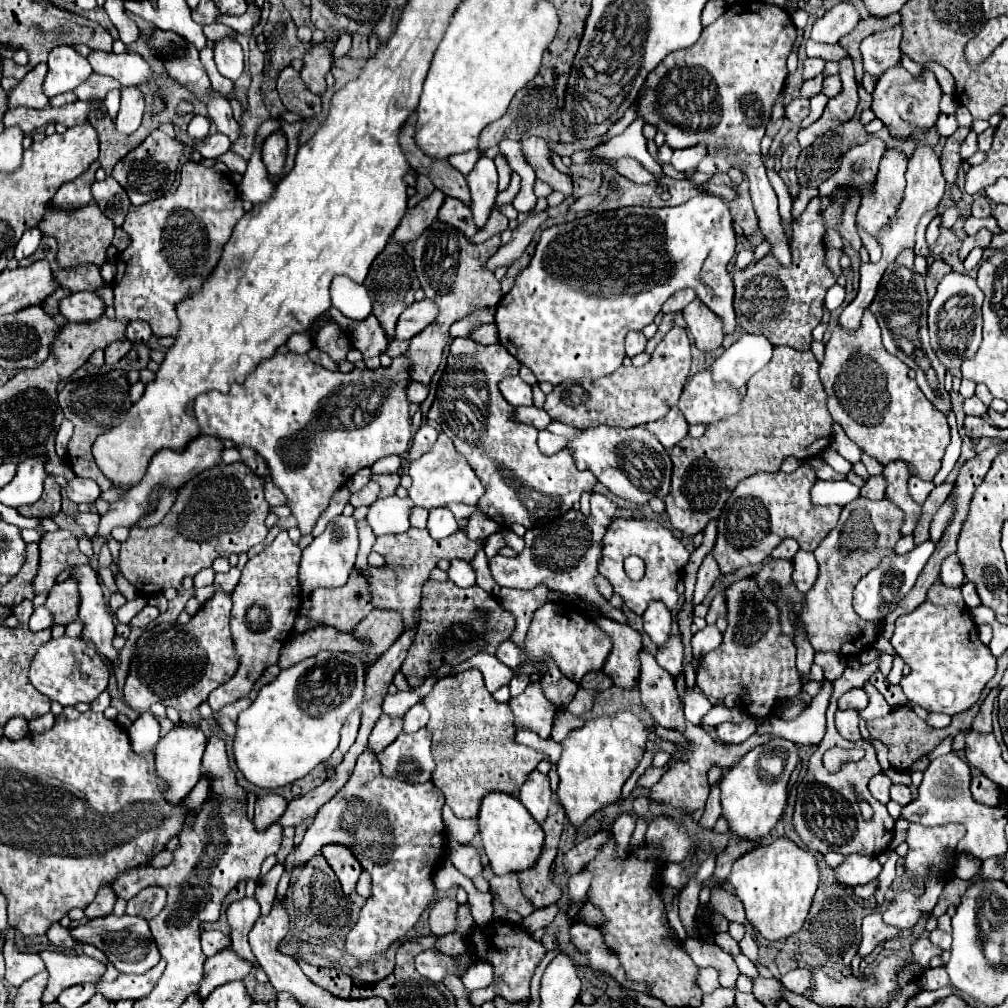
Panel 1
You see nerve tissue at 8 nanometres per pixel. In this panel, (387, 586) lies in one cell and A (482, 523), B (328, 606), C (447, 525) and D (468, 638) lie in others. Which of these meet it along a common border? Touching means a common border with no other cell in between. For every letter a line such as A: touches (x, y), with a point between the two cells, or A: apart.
A: touches (472, 539)
B: touches (368, 590)
C: touches (442, 538)
D: touches (419, 602)

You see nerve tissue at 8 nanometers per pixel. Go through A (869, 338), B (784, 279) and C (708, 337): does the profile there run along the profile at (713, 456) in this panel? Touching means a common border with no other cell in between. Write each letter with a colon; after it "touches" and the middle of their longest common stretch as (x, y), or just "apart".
A: touches (826, 394)
B: touches (792, 347)
C: apart

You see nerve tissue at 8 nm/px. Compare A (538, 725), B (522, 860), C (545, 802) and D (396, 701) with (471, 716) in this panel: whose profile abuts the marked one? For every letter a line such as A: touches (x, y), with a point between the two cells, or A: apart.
A: touches (513, 716)
B: touches (489, 793)
C: touches (524, 782)
D: touches (431, 689)

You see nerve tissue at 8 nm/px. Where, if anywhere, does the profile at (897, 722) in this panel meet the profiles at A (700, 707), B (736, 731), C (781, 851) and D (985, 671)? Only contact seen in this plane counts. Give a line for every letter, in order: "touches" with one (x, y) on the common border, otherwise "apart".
A: apart
B: apart
C: apart
D: touches (960, 712)

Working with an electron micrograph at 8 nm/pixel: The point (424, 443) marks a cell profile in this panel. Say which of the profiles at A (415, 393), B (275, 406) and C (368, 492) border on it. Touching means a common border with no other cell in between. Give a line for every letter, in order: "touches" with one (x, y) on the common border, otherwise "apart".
A: apart
B: touches (409, 443)
C: apart

